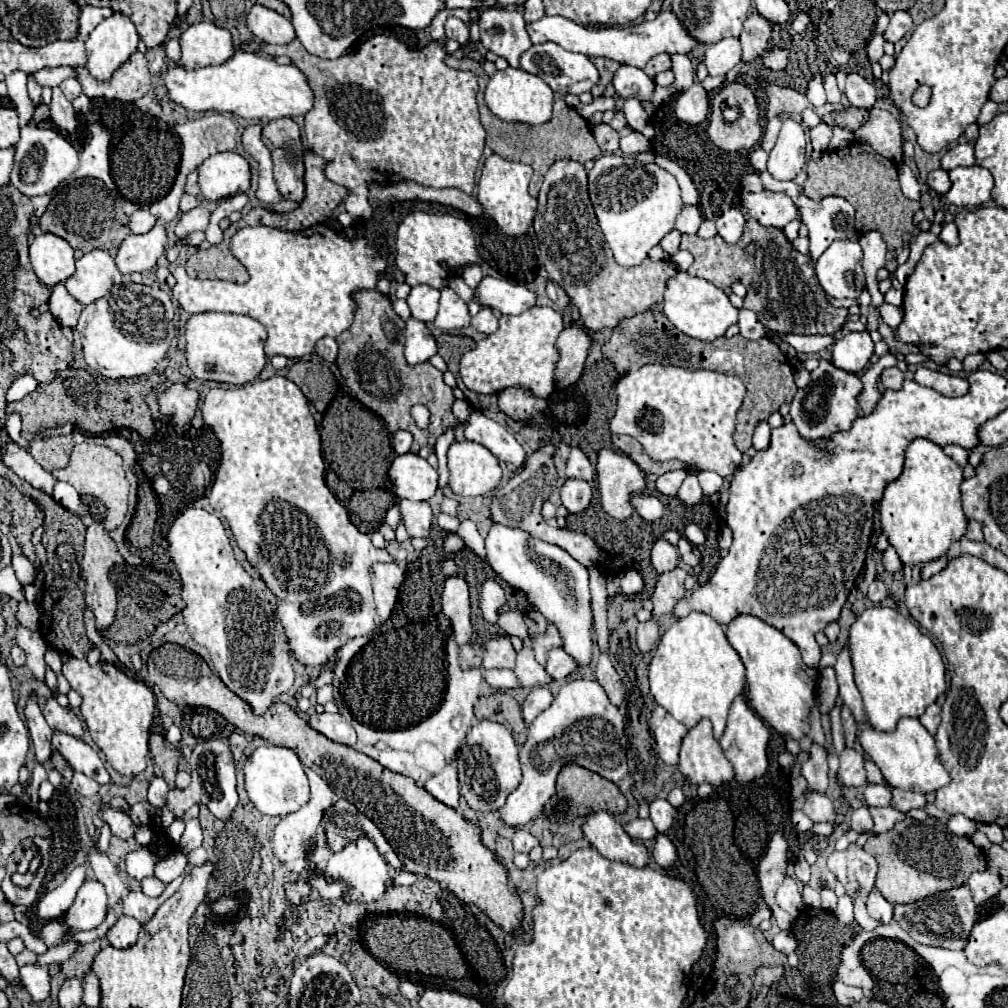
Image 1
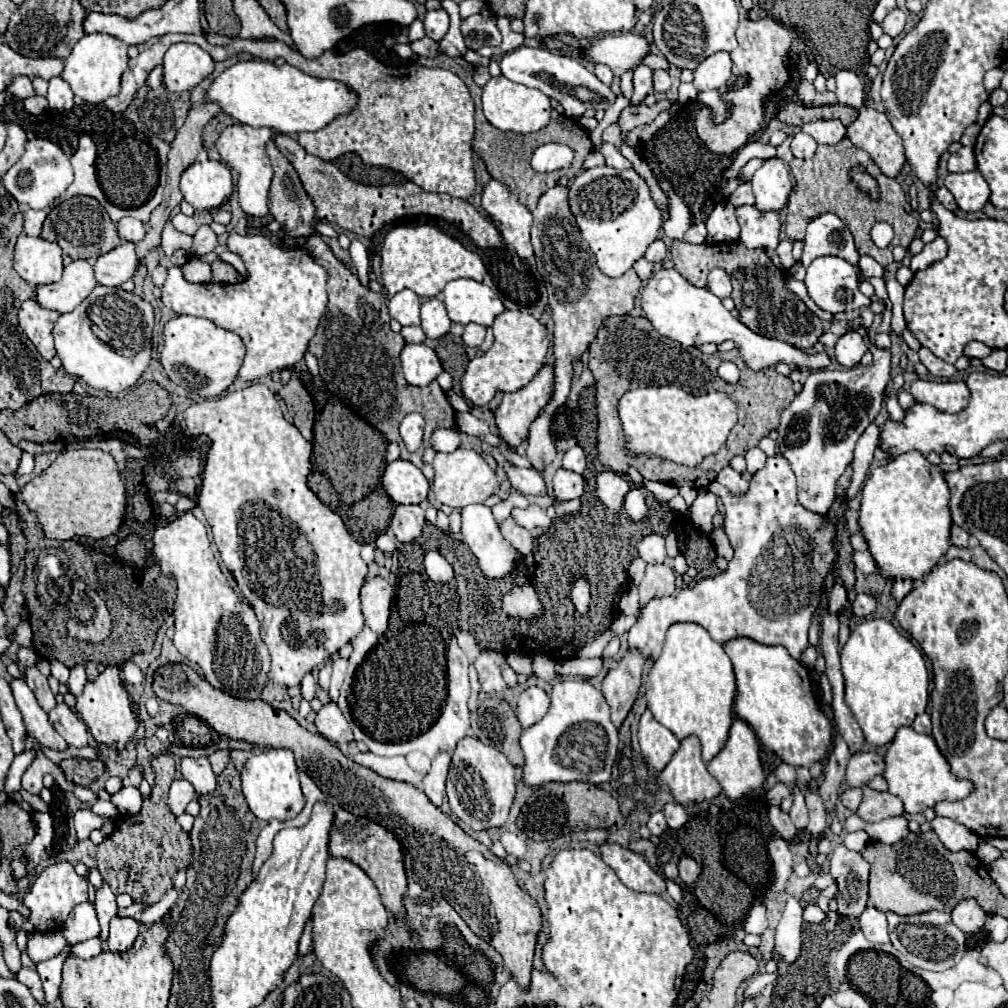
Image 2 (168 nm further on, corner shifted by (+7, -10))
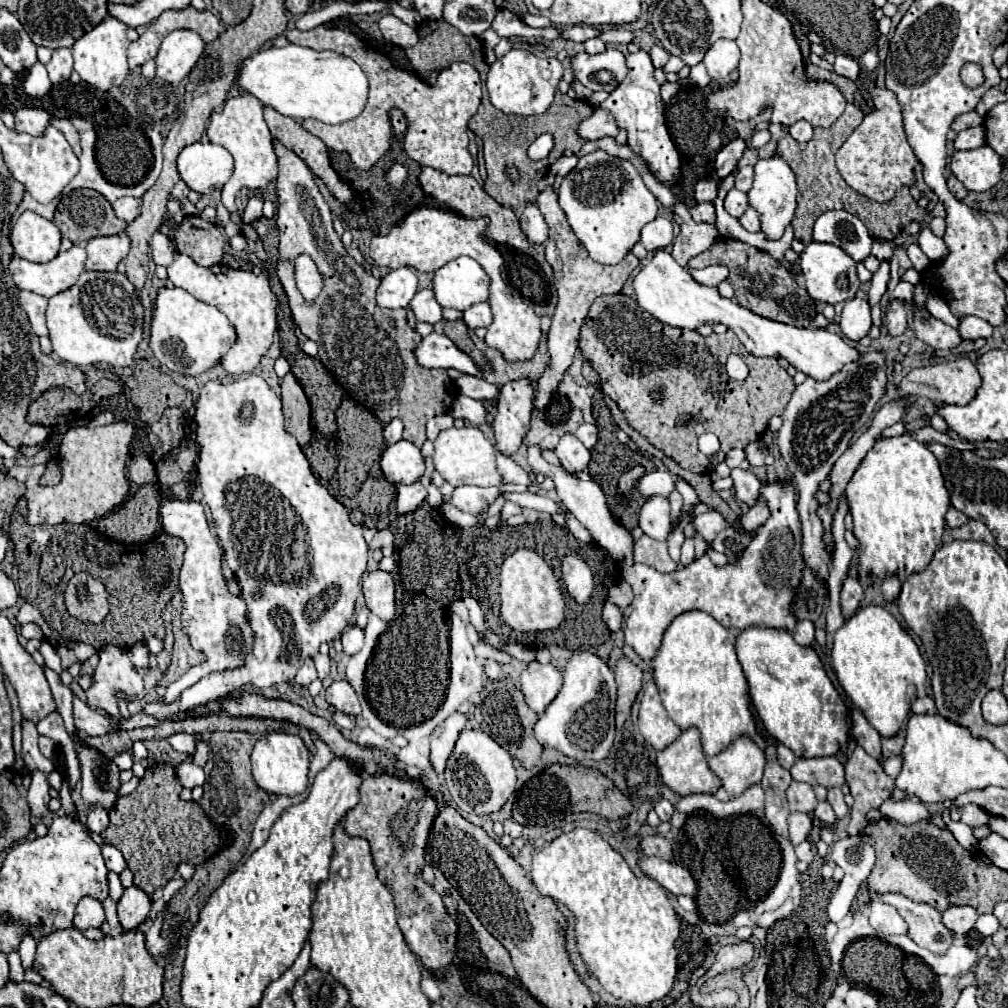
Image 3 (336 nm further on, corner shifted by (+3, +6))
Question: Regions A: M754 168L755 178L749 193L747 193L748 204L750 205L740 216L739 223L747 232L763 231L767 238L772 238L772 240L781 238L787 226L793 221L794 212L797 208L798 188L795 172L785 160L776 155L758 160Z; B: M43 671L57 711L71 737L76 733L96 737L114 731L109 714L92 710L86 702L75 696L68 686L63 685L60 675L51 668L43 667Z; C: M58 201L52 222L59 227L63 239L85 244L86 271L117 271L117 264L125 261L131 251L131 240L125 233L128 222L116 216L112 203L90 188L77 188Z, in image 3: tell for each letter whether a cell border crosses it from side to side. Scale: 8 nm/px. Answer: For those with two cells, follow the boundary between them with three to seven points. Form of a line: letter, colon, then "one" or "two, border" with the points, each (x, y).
A: two, border (750, 204), (758, 213), (762, 230)
B: two, border (74, 695), (71, 699), (72, 717), (78, 732)
C: two, border (124, 231), (93, 237), (85, 244)

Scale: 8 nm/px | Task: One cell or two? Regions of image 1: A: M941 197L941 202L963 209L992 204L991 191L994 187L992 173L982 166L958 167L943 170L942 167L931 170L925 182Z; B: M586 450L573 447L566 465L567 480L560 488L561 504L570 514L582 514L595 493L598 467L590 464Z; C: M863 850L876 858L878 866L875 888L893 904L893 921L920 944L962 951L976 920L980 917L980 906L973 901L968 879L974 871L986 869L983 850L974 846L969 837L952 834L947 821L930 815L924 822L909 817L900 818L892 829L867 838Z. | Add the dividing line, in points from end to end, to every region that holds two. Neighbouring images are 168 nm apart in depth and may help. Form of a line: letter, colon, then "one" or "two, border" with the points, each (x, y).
A: two, border (949, 171), (950, 186), (941, 197)
B: two, border (568, 479), (579, 478), (593, 484)
C: two, border (967, 883), (944, 889), (916, 901), (895, 903), (893, 905)

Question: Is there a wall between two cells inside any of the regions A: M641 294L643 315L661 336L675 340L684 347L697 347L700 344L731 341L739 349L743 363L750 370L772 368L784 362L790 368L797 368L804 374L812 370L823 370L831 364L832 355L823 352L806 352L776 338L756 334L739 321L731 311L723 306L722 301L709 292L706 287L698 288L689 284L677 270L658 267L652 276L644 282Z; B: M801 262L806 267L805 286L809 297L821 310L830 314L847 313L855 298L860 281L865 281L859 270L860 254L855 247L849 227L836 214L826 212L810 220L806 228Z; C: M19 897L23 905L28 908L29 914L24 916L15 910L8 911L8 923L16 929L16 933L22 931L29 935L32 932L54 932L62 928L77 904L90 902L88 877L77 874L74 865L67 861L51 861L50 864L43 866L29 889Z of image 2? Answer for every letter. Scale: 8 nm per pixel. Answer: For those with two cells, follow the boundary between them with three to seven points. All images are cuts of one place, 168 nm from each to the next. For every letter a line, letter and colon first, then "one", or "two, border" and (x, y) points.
A: one
B: two, border (805, 266), (818, 256), (836, 255), (846, 259), (853, 266), (855, 275), (860, 280)
C: one

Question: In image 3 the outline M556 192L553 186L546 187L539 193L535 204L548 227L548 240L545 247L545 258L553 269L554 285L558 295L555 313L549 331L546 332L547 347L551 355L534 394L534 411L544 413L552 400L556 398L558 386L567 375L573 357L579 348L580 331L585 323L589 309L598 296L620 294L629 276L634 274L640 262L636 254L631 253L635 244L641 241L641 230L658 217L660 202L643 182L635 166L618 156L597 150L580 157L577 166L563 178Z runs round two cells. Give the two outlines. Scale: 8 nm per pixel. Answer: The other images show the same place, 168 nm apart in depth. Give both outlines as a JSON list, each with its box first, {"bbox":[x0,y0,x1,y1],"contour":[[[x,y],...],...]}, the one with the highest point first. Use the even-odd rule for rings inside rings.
[{"bbox":[558,150,660,265],"contour":[[[601,150],[580,157],[577,166],[564,176],[558,189],[559,204],[567,222],[589,256],[601,264],[615,265],[621,262],[633,246],[640,243],[642,228],[658,217],[660,202],[647,188],[635,166],[629,160],[611,156]]]},{"bbox":[534,186,642,413],"contour":[[[548,186],[539,193],[534,203],[539,207],[547,223],[548,240],[544,253],[547,263],[553,269],[553,281],[558,295],[555,313],[552,314],[552,322],[549,331],[546,332],[551,360],[539,378],[534,394],[534,411],[544,413],[552,400],[556,398],[557,388],[562,384],[573,362],[573,357],[579,348],[581,328],[594,300],[598,296],[620,294],[629,276],[634,274],[635,268],[639,267],[642,262],[636,254],[631,252],[628,252],[625,258],[615,265],[601,264],[593,260],[567,222],[565,212],[559,204],[558,192],[553,186]]]}]

